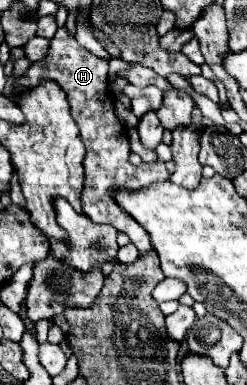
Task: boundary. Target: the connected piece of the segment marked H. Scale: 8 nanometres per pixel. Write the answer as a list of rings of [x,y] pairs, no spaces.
[[[60,26],[56,36],[52,38],[50,50],[44,56],[44,60],[34,62],[28,72],[22,78],[22,86],[28,84],[38,84],[38,80],[48,78],[56,80],[62,90],[68,94],[70,110],[72,116],[80,128],[82,142],[86,146],[86,158],[82,162],[84,166],[84,190],[82,190],[82,210],[84,214],[98,224],[110,224],[116,230],[124,232],[130,242],[138,248],[140,256],[150,254],[150,238],[146,236],[146,230],[136,224],[126,212],[122,212],[114,200],[112,192],[114,188],[144,188],[150,182],[158,180],[168,180],[170,172],[166,170],[162,160],[156,162],[142,162],[140,166],[134,166],[128,156],[130,156],[130,144],[126,136],[126,128],[120,124],[120,120],[114,114],[114,96],[108,90],[108,60],[98,58],[90,54],[86,48],[78,44],[78,40],[68,32],[66,26]]]

